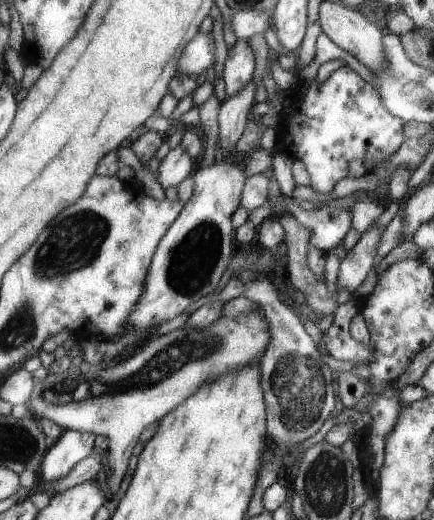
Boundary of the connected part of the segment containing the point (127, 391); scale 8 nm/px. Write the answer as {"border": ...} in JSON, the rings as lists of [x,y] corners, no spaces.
{"border":[[[221,315],[202,330],[178,328],[157,339],[148,340],[145,347],[114,367],[102,367],[92,377],[71,367],[69,371],[47,376],[31,387],[27,408],[29,414],[59,425],[63,430],[84,430],[109,439],[104,459],[109,491],[119,491],[132,447],[140,432],[158,421],[172,407],[194,393],[202,383],[236,367],[248,365],[264,353],[268,331],[264,316],[238,315],[235,319]]]}

